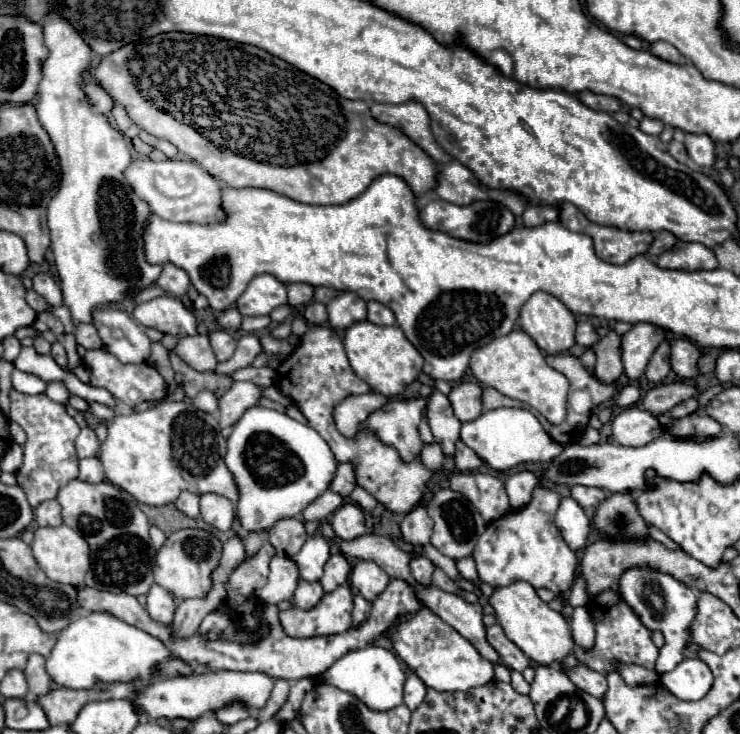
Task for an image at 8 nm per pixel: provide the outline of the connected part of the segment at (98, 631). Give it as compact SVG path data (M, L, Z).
M91 612L73 620L73 624L59 632L59 638L47 658L47 672L59 686L81 690L93 688L97 682L127 682L137 678L147 680L155 664L161 664L159 668L163 676L187 674L195 668L173 656L169 648L165 648L165 644L161 644L161 640L155 636L125 624L111 614Z

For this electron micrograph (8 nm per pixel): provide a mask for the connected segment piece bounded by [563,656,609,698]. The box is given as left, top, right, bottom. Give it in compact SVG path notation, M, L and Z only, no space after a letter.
M569 656L569 658L563 662L563 666L569 666L567 676L571 678L571 682L573 682L577 688L581 688L583 692L591 694L591 696L601 698L601 696L605 694L605 688L609 688L609 686L605 684L605 674L599 674L599 672L595 672L595 670L589 670L587 666L583 666L583 664L577 660L577 656Z

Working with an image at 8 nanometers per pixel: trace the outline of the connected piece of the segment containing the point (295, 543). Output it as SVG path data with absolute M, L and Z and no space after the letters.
M279 520L273 528L269 528L269 542L275 546L277 556L293 558L303 548L307 540L307 532L303 526L303 520Z

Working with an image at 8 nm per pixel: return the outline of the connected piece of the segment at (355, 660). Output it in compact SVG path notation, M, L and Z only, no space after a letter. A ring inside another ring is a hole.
M367 646L363 650L347 652L341 660L337 660L325 674L323 680L327 684L333 684L353 696L357 696L361 702L365 702L373 710L391 710L399 704L403 704L403 684L405 684L405 672L397 660L397 656L381 646Z

